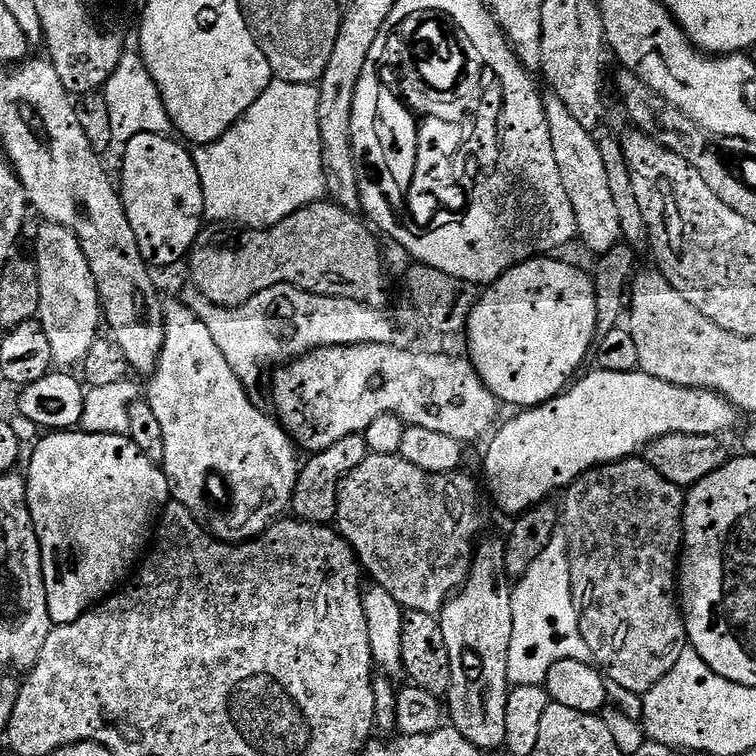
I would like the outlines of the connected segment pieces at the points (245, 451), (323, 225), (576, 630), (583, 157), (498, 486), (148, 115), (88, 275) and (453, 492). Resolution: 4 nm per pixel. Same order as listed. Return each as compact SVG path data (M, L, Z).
M183 302L177 304L163 305L162 311L164 313L164 341L160 343L160 351L156 357L156 363L147 377L148 380L148 393L146 399L150 410L154 412L154 418L158 418L158 426L162 432L162 446L164 452L162 455L162 467L164 476L168 480L168 490L171 499L178 501L182 506L186 506L192 511L193 516L197 520L204 522L207 521L208 516L208 475L213 472L216 476L221 476L224 479L224 484L228 487L228 505L213 518L212 521L207 521L206 527L217 540L225 542L243 542L252 539L253 536L264 531L269 524L274 520L279 520L289 511L292 503L292 495L296 489L296 474L298 471L298 460L296 464L296 456L294 446L289 440L283 428L271 415L263 416L258 409L252 405L252 400L249 391L241 383L239 378L234 374L234 370L230 370L230 362L226 362L226 358L222 354L222 350L218 350L218 346L214 346L214 338L210 338L210 330L206 330L206 326L200 319L193 314L192 309Z
M321 198L316 203L307 204L294 214L290 214L290 218L278 222L273 228L245 231L244 237L240 240L240 248L236 244L228 247L228 232L229 229L224 226L201 227L198 238L192 244L192 251L186 257L188 272L192 275L191 287L201 292L212 304L236 308L270 286L289 284L310 294L350 298L354 302L365 304L368 308L386 309L388 280L384 277L384 260L380 257L377 233L355 212L348 212L337 204Z
M557 530L512 590L512 629L506 658L509 685L543 685L550 666L563 660L587 664L592 660L592 651L580 634L580 619L572 601L568 539L563 531Z
M547 91L543 95L547 129L550 132L550 144L554 148L554 160L566 196L574 208L576 232L579 243L583 243L593 255L599 256L621 241L621 222L615 210L614 198L607 185L606 166L602 161L599 141L593 133L579 125L566 109L562 100Z
M639 370L591 371L584 377L581 375L571 387L553 400L539 404L537 408L517 411L513 420L506 421L504 425L501 423L491 433L487 441L488 449L484 452L484 480L488 483L488 492L492 495L493 502L502 511L509 512L510 517L516 518L528 508L544 502L552 496L550 494L555 488L567 489L568 485L573 484L583 472L589 472L591 468L610 464L614 460L635 457L638 450L658 438L670 434L720 436L727 430L728 424L734 423L736 416L738 417L737 408L725 396L707 392L705 388L674 386L670 382L662 382L662 378L654 378Z
M125 51L116 69L104 84L102 93L110 114L113 141L127 142L130 138L134 138L134 134L143 132L162 136L173 131L172 119L168 116L160 92L156 89L154 78L150 78L139 51Z
M44 222L41 225L41 228L36 232L36 256L34 255L36 273L38 274L38 308L36 316L46 334L46 342L50 344L52 364L56 366L79 365L84 359L86 350L90 350L92 343L98 339L99 332L96 331L102 328L100 295L97 293L92 271L86 262L84 251L78 242L76 233L62 224Z
M370 454L341 480L336 490L334 524L356 553L361 569L376 579L373 580L375 587L386 590L386 594L390 594L390 598L394 598L394 602L407 611L436 614L468 576L472 554L481 535L480 512L476 509L476 484L464 470L423 472L398 454Z

